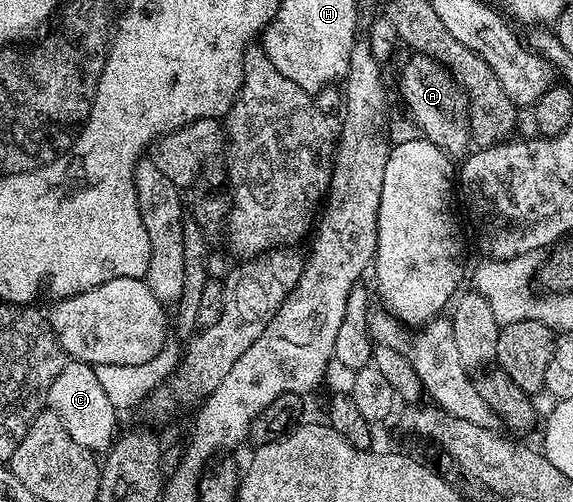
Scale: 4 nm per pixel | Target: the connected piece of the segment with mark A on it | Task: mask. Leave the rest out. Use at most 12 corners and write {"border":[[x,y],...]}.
{"border":[[415,54],[399,96],[422,139],[468,151],[459,83],[433,57]]}

